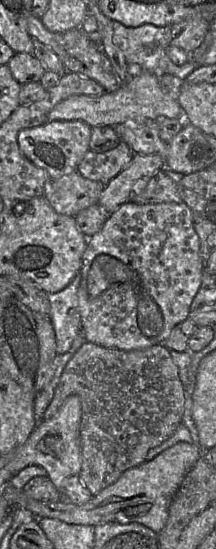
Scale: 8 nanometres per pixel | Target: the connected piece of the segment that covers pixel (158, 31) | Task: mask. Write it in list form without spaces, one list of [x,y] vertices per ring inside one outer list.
[[[113,20],[113,41],[121,49],[127,63],[132,70],[150,72],[156,76],[171,74],[184,81],[185,78],[197,68],[197,64],[189,59],[183,65],[175,65],[166,55],[166,48],[171,41],[172,25],[155,26],[142,24],[138,27],[127,27]]]

